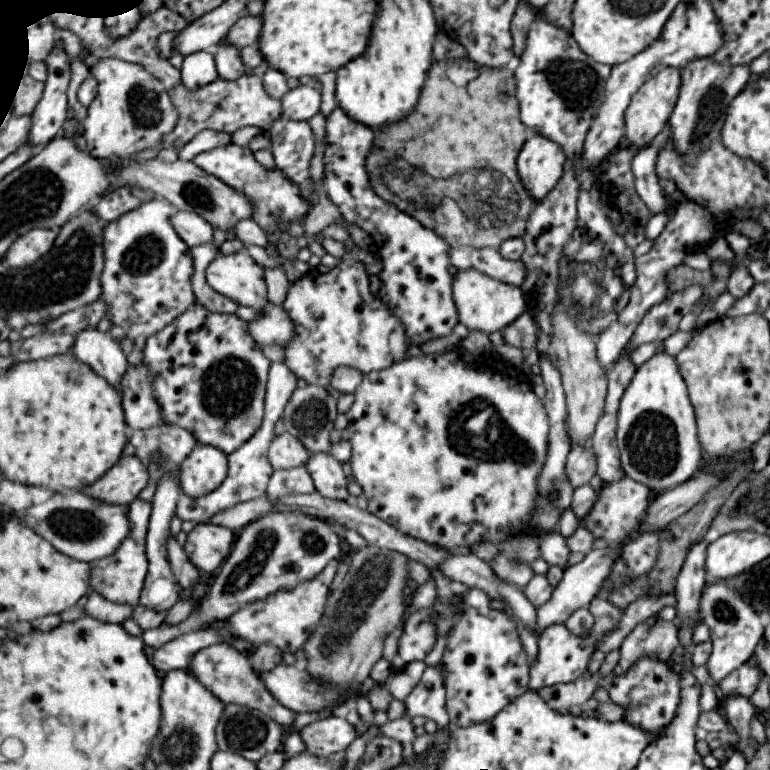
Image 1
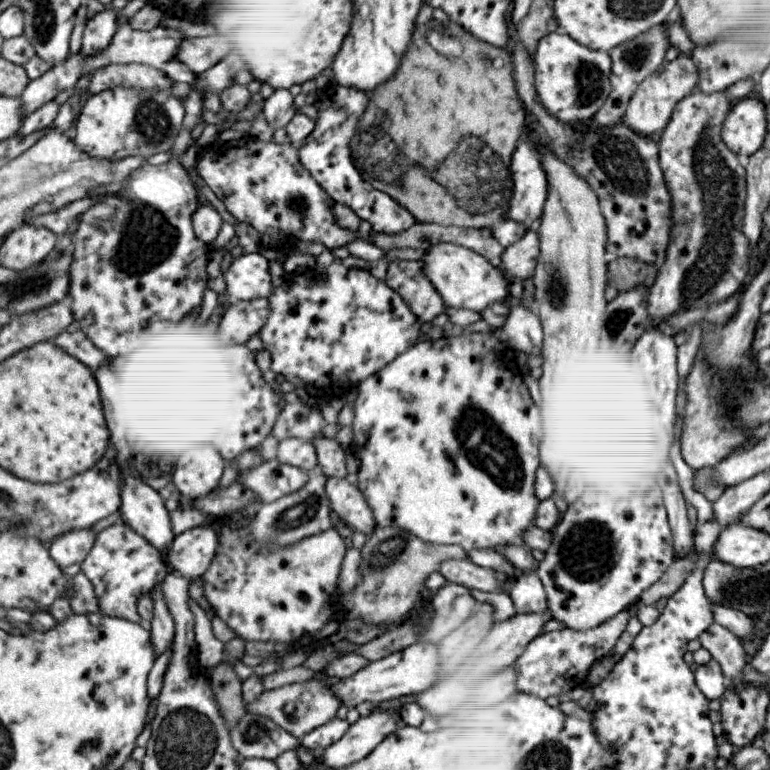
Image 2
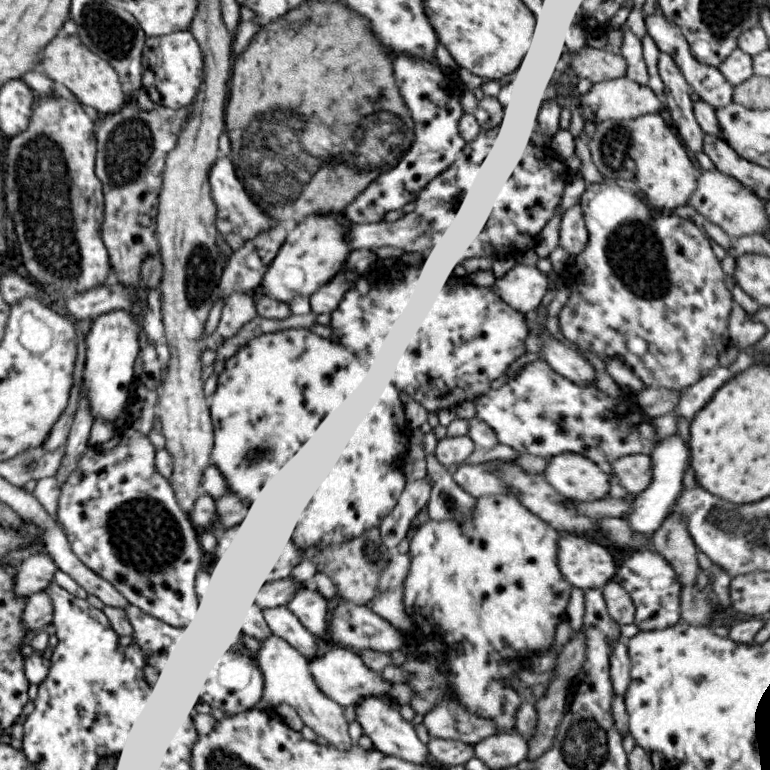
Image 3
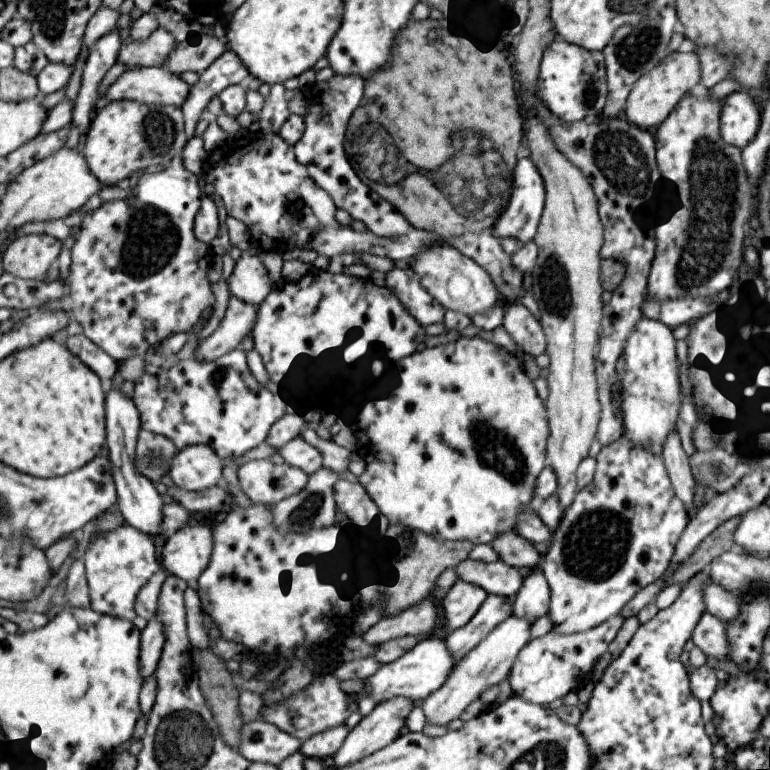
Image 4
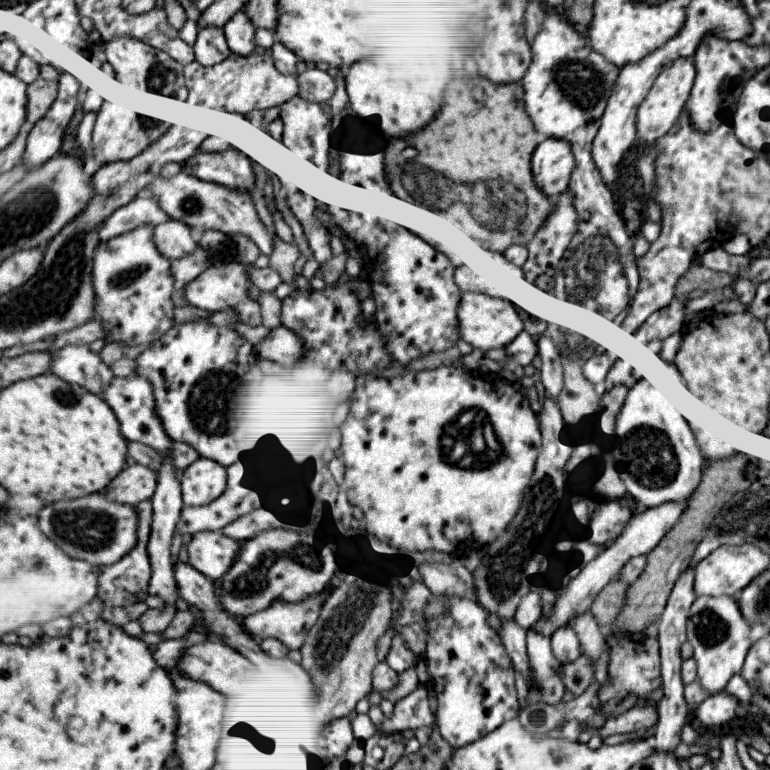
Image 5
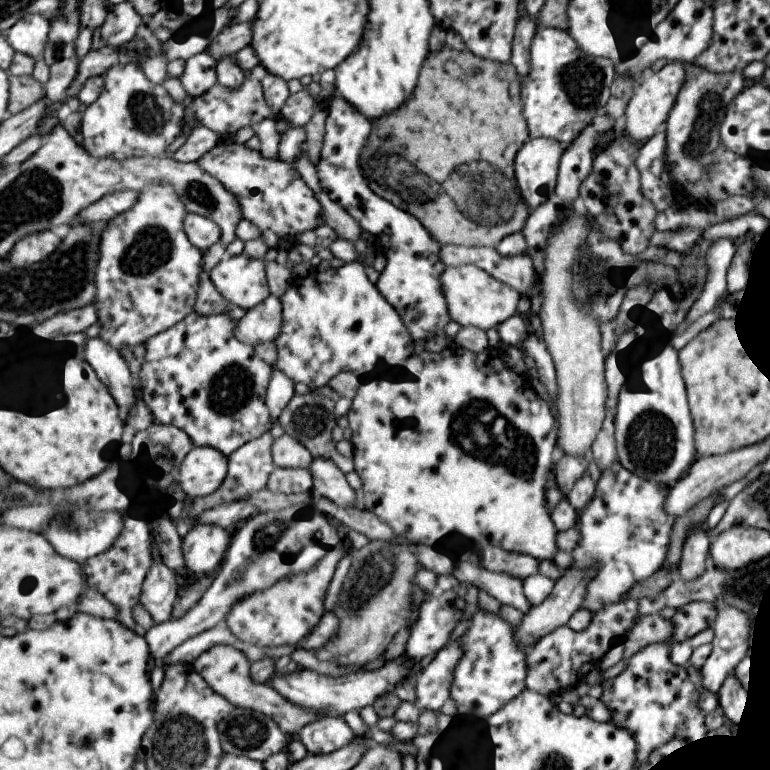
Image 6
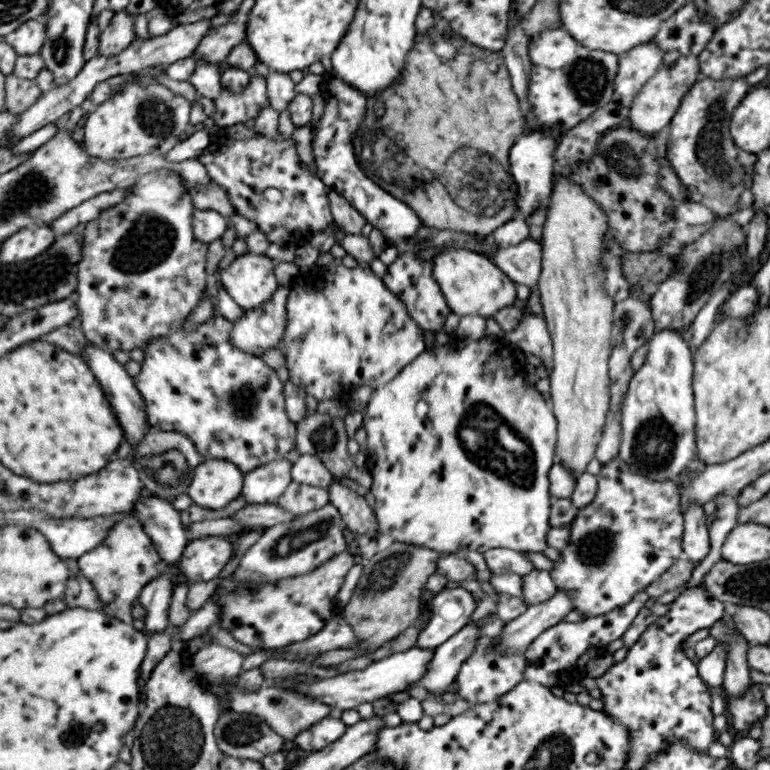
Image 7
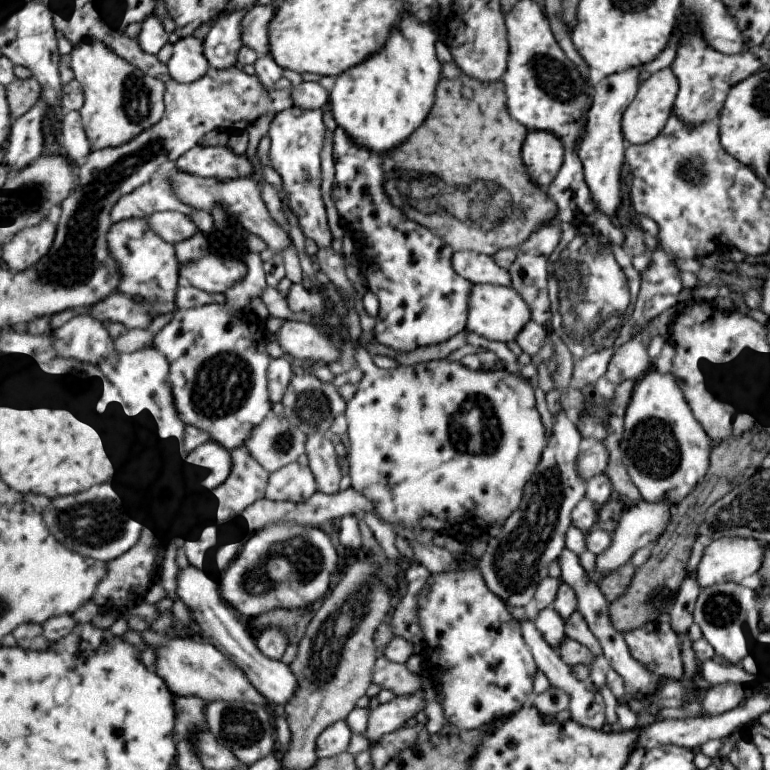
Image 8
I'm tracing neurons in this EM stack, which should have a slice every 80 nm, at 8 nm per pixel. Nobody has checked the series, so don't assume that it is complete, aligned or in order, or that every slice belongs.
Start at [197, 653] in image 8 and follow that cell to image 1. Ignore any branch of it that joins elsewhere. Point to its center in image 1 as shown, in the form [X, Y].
[229, 672]

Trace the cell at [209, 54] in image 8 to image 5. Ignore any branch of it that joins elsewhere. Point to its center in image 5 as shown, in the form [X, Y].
[242, 32]

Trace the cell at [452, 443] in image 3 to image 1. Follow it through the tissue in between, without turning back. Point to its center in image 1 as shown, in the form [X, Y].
[287, 452]

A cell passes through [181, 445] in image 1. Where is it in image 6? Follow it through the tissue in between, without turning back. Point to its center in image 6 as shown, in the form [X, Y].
[159, 452]

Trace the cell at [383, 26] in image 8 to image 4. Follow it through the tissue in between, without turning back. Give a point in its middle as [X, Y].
[285, 29]

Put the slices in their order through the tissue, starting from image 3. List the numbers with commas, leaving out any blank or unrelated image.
3, 4, 2, 7, 6, 1, 5, 8

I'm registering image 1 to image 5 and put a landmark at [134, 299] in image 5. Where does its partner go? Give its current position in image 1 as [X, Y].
[147, 278]

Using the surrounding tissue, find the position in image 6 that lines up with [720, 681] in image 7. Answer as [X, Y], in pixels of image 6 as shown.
[717, 691]

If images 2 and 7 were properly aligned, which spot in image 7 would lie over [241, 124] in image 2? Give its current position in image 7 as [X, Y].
[243, 115]

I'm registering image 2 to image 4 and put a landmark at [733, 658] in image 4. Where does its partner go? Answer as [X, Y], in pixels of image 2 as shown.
[735, 659]

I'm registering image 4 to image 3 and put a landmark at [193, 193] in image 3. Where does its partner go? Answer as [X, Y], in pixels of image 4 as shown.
[557, 201]

